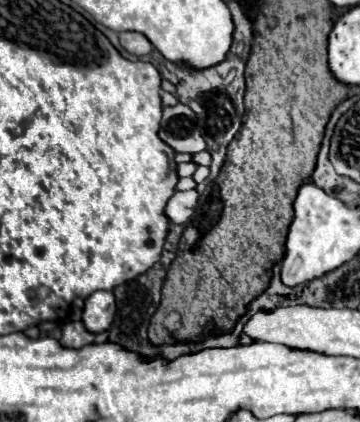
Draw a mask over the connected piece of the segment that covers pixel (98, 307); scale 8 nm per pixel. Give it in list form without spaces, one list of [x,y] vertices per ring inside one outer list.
[[[97,290],[89,298],[85,298],[83,322],[85,328],[93,334],[99,334],[111,326],[111,318],[115,316],[115,294],[111,290]]]

